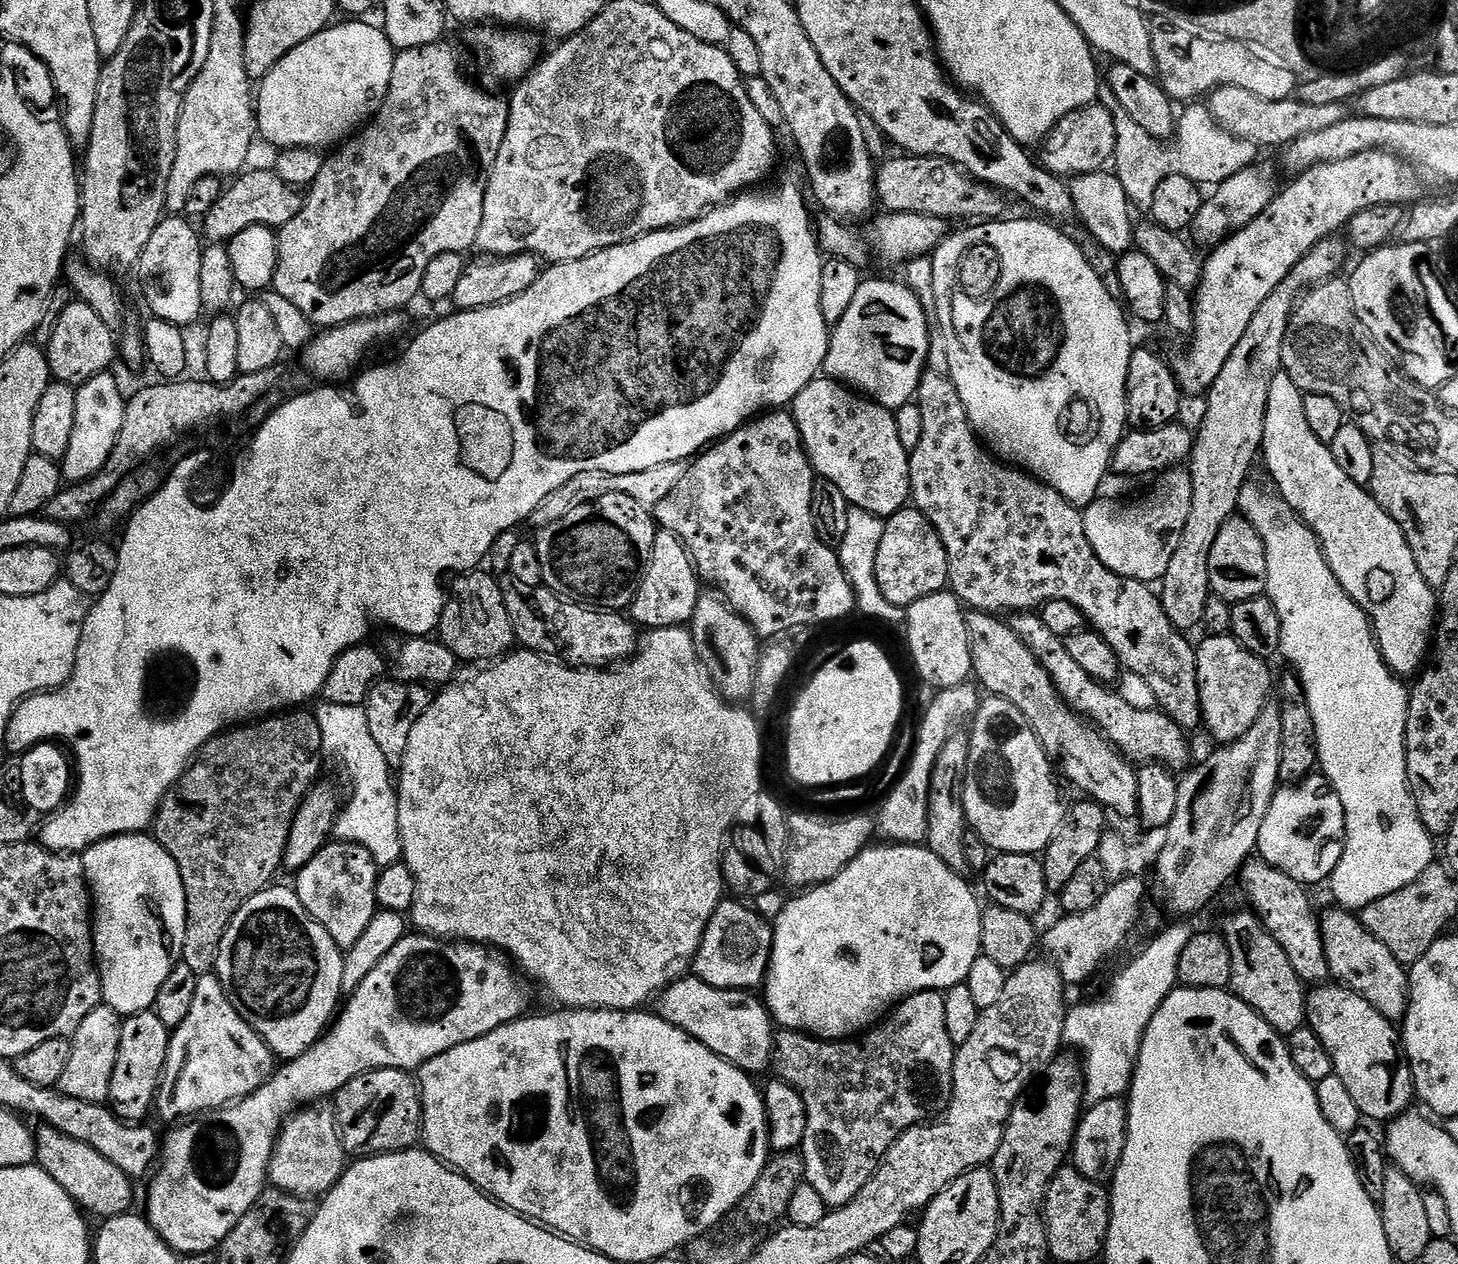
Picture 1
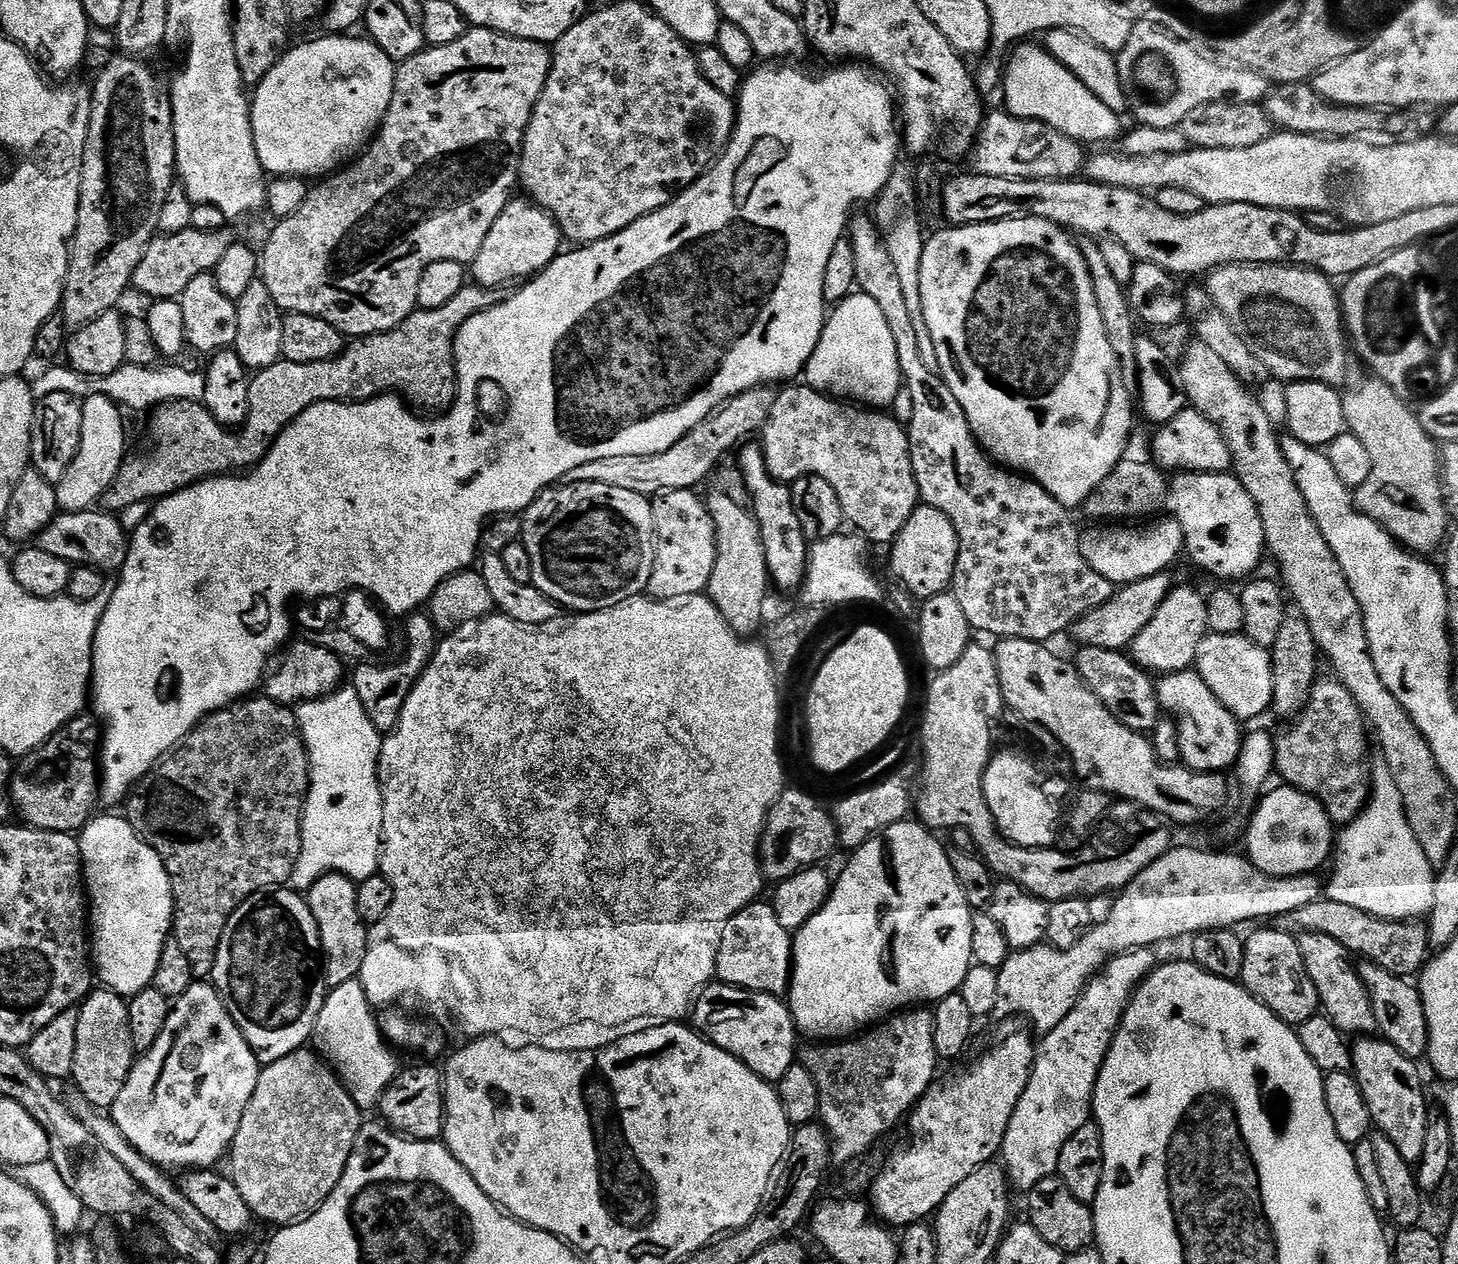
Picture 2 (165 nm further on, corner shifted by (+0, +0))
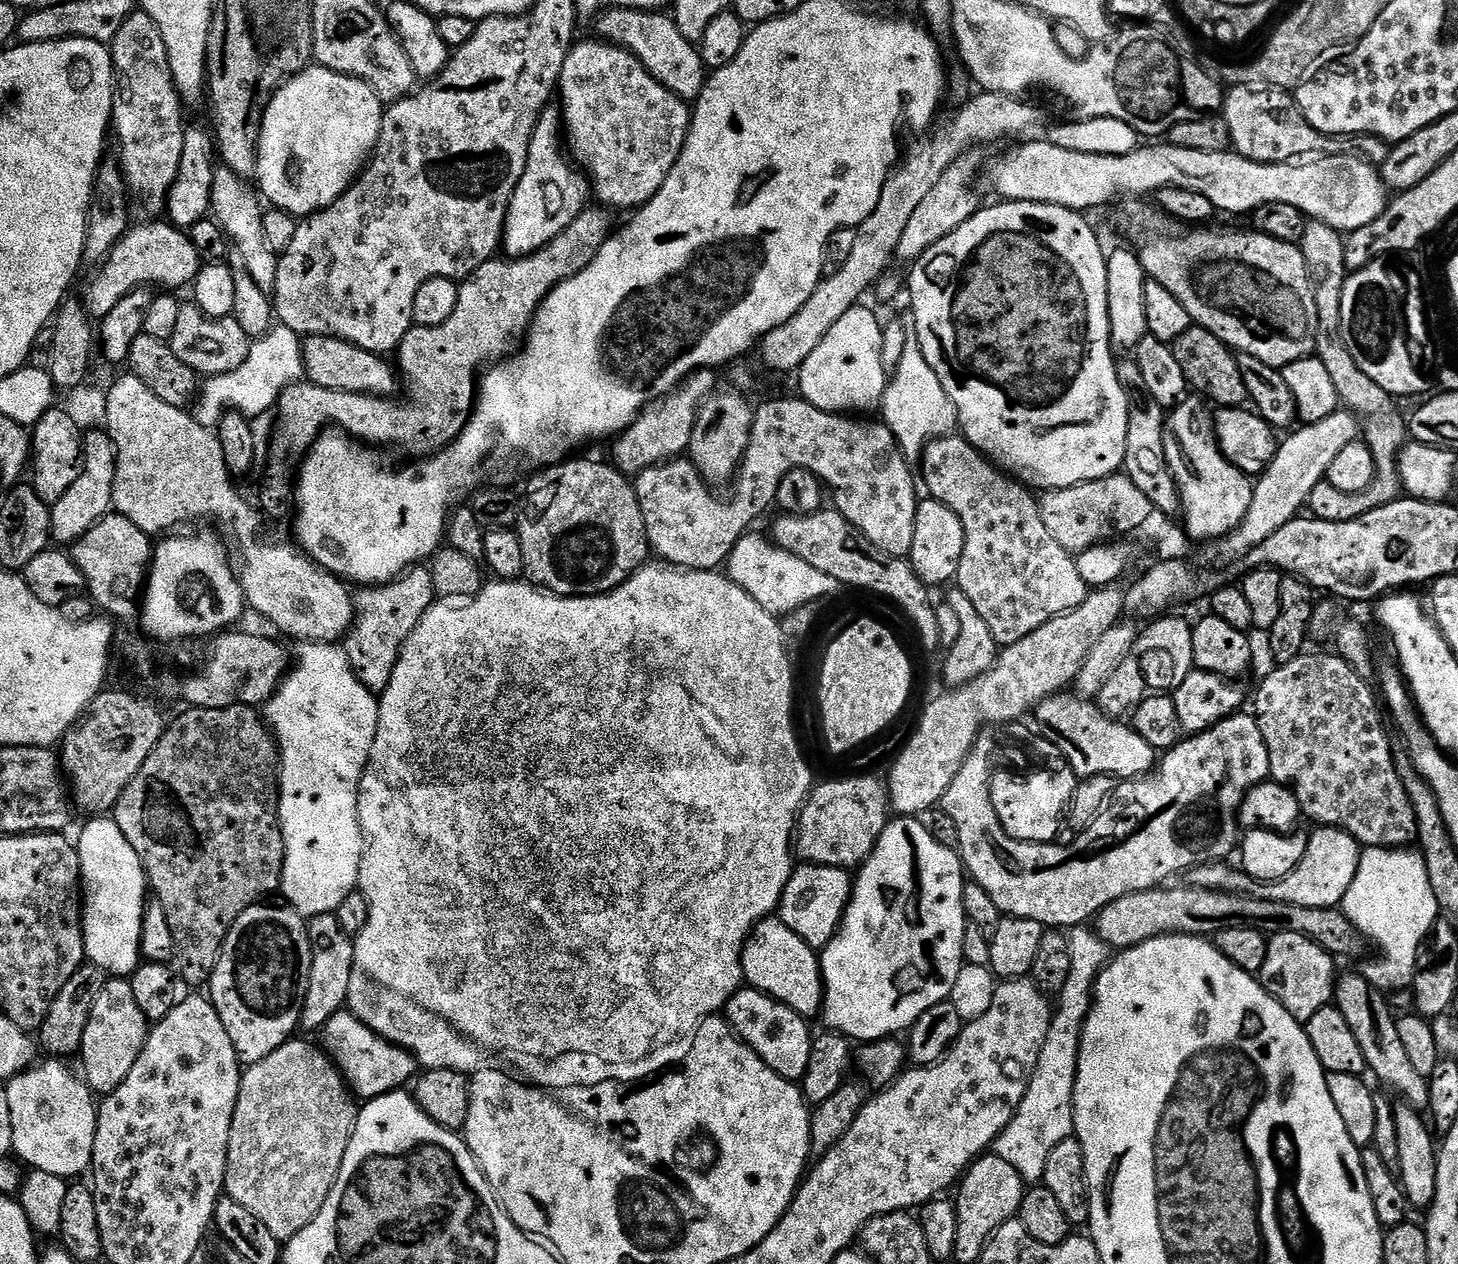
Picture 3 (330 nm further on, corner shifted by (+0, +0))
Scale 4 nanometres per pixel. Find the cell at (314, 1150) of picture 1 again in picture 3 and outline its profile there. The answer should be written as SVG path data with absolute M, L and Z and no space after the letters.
M293 1038L274 1054L262 1058L262 1062L247 1065L240 1077L238 1102L234 1106L234 1118L230 1122L230 1142L226 1154L224 1192L246 1206L254 1218L259 1218L282 1242L293 1240L322 1210L338 1170L342 1170L342 1158L346 1158L346 1146L356 1125L357 1101L344 1083L332 1057L323 1047L307 1044Z

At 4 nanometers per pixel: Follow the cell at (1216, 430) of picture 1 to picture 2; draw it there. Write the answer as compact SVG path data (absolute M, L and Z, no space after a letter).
M1173 587L1172 593L1158 606L1158 614L1134 638L1130 655L1141 668L1152 674L1187 672L1195 665L1198 646L1208 635L1205 593L1196 588Z

